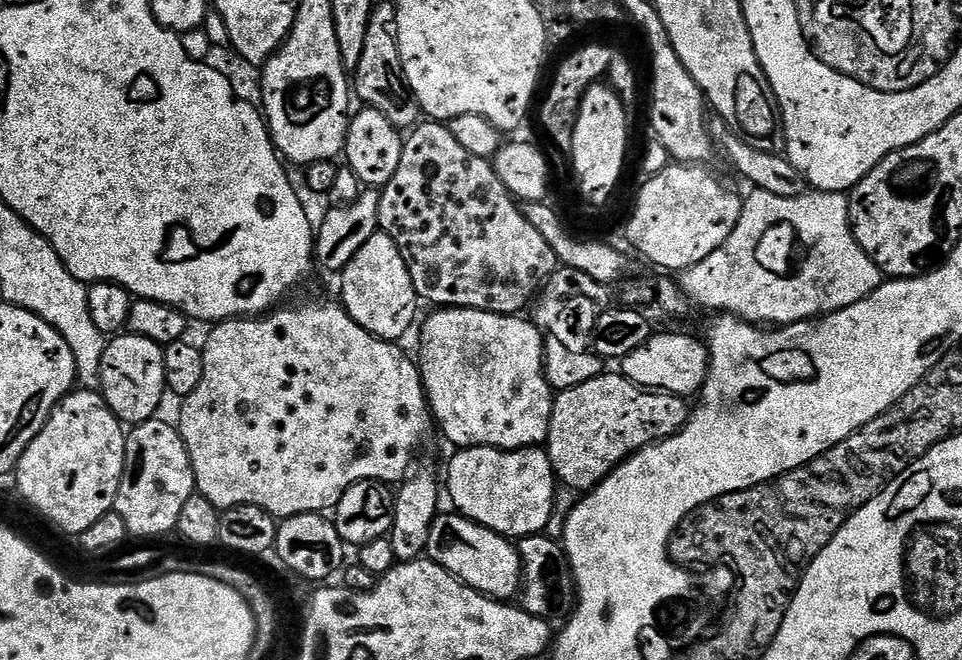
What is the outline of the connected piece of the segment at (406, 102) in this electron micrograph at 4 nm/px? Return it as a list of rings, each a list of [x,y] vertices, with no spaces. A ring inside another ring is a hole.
[[[377,3],[376,9],[372,11],[370,26],[366,26],[366,42],[362,50],[362,58],[354,73],[354,96],[361,101],[361,105],[378,110],[392,125],[401,130],[408,130],[421,119],[420,104],[412,96],[410,86],[406,82],[406,74],[402,70],[402,54],[398,50],[398,14],[395,3]]]

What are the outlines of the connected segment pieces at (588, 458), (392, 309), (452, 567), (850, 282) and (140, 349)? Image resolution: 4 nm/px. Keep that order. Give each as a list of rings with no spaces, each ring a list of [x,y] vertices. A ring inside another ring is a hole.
[[[613,372],[590,378],[590,382],[559,393],[552,401],[546,451],[557,481],[577,494],[591,492],[633,454],[683,430],[690,415],[685,397],[640,388]]]
[[[377,230],[362,245],[362,250],[358,250],[354,258],[350,258],[344,271],[339,273],[338,280],[342,306],[348,311],[350,318],[358,322],[358,326],[362,326],[380,340],[403,341],[403,336],[412,328],[418,297],[414,282],[410,282],[410,270],[406,270],[402,250],[394,246],[394,238]]]
[[[437,515],[436,521],[430,526],[427,559],[433,560],[484,596],[501,602],[511,601],[520,591],[520,553],[517,545],[509,537],[499,536],[494,530],[475,524],[464,516],[444,515]]]
[[[752,190],[749,193],[749,196],[743,197],[738,226],[734,226],[730,238],[726,238],[726,242],[722,242],[722,246],[718,246],[718,250],[714,250],[714,254],[710,254],[710,258],[702,258],[702,262],[698,262],[693,268],[689,268],[687,272],[683,273],[682,291],[693,305],[701,304],[704,308],[716,308],[712,310],[719,310],[729,316],[738,316],[741,320],[747,320],[749,324],[757,326],[783,326],[797,324],[803,320],[814,320],[827,316],[830,312],[842,310],[846,306],[854,306],[854,302],[862,302],[862,298],[874,294],[874,290],[880,288],[882,283],[880,268],[866,254],[866,250],[862,250],[862,246],[858,246],[852,228],[848,224],[850,214],[848,213],[848,197],[845,193],[806,190],[801,196],[791,196],[790,198],[782,198],[778,194],[759,190]]]
[[[116,334],[105,343],[102,354],[102,370],[100,371],[100,386],[98,389],[104,401],[125,425],[135,426],[153,419],[160,408],[160,403],[166,397],[166,362],[164,350],[158,342],[150,342],[150,338],[133,336],[131,334]]]

